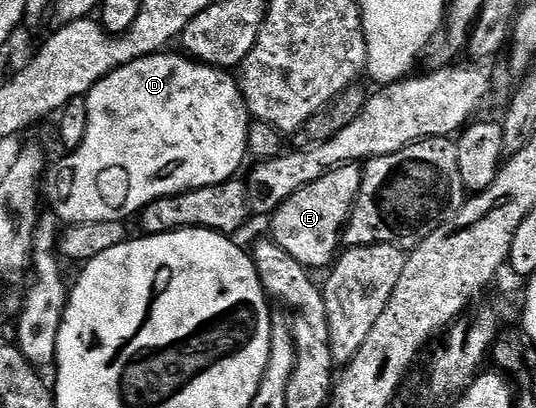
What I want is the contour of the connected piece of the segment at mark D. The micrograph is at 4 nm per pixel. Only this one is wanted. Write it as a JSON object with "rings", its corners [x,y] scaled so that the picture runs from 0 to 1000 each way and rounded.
{"rings":[[[299,127],[295,132],[282,132],[276,142],[257,142],[248,147],[241,157],[233,157],[226,167],[218,167],[211,176],[203,176],[203,186],[196,186],[188,199],[159,233],[159,248],[162,255],[162,311],[159,314],[159,328],[155,333],[155,350],[147,355],[136,373],[119,375],[118,390],[104,402],[103,409],[90,414],[84,426],[84,495],[95,502],[95,515],[106,532],[118,542],[118,549],[146,549],[151,544],[220,544],[224,539],[237,539],[244,532],[257,527],[261,515],[269,515],[276,500],[295,485],[306,485],[317,475],[343,475],[347,466],[366,466],[368,461],[382,461],[384,456],[403,456],[414,446],[433,444],[440,434],[438,426],[446,417],[446,404],[451,402],[453,387],[463,385],[461,375],[461,311],[465,306],[465,282],[461,277],[459,257],[453,248],[453,228],[446,223],[446,203],[425,174],[409,169],[407,162],[381,162],[377,152],[368,152],[360,142],[351,142],[340,130],[328,127],[328,132],[312,132],[319,127]]]}

